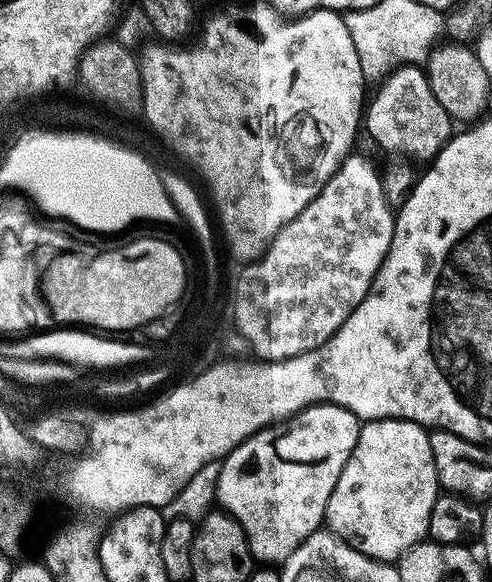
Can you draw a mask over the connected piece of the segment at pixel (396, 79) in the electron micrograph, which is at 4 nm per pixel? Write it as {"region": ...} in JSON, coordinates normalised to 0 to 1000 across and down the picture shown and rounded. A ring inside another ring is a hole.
{"region":[[[825,110],[799,117],[770,144],[772,153],[758,165],[754,160],[736,199],[738,218],[744,227],[748,220],[758,244],[789,265],[811,265],[846,278],[884,275],[923,232],[923,208],[898,175],[882,168],[868,122],[843,110]]]}

